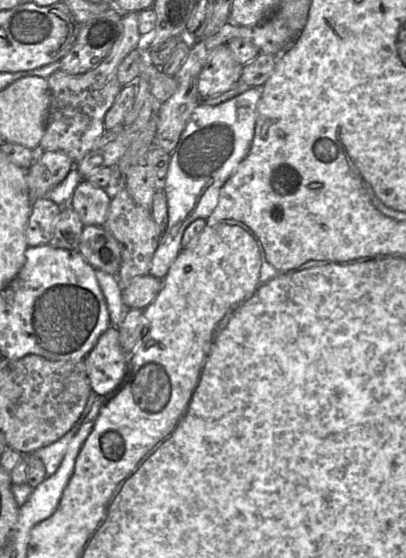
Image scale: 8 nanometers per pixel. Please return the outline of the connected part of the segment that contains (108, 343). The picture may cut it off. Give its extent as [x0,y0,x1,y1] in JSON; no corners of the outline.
[83,326,129,396]

